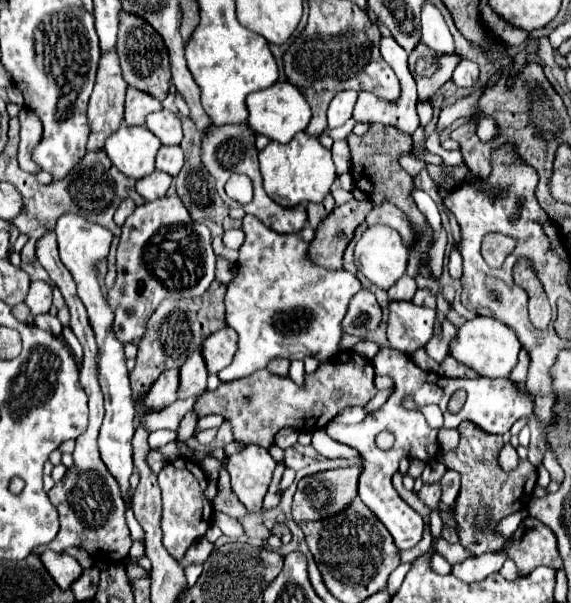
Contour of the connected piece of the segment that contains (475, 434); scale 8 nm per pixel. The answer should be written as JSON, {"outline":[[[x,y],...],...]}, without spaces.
{"outline":[[[463,420],[459,424],[459,434],[461,434],[459,446],[455,450],[441,452],[439,456],[461,456],[461,460],[465,462],[465,466],[461,468],[455,466],[455,470],[459,470],[461,474],[461,492],[457,496],[453,514],[459,524],[459,538],[461,538],[459,542],[463,544],[463,548],[479,556],[479,554],[503,548],[505,540],[495,534],[495,526],[501,518],[521,510],[525,502],[531,500],[533,488],[537,482],[537,468],[529,460],[521,460],[519,468],[511,472],[503,472],[497,462],[497,456],[503,444],[501,436],[487,434],[469,420]]]}

